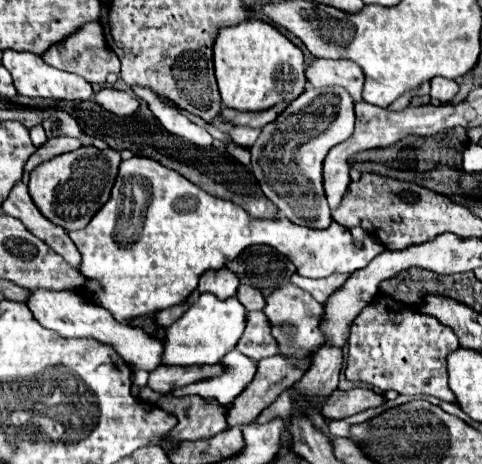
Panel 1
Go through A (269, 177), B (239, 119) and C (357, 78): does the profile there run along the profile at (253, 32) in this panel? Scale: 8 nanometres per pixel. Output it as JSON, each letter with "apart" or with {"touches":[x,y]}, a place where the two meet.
{"A":{"touches":[299,94]},"B":{"touches":[253,111]},"C":{"touches":[305,76]}}

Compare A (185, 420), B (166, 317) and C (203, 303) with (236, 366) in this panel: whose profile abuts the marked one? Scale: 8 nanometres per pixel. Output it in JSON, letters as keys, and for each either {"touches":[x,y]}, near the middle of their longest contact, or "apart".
{"A":{"touches":[201,397]},"B":"apart","C":{"touches":[225,354]}}

